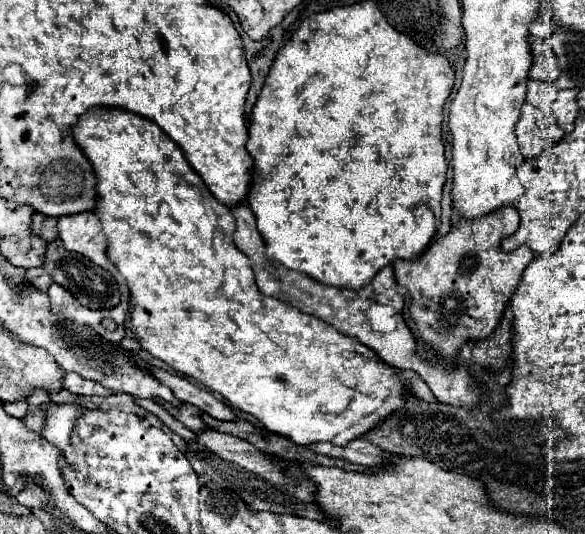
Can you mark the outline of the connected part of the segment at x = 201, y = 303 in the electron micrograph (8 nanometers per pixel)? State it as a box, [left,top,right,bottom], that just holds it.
[72,106,408,446]

